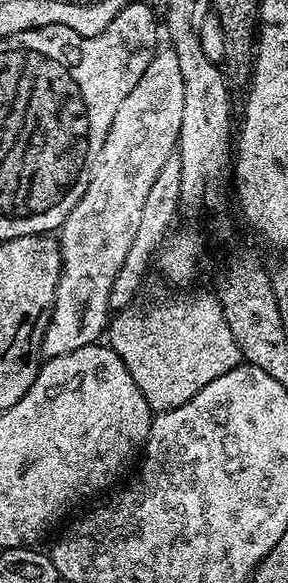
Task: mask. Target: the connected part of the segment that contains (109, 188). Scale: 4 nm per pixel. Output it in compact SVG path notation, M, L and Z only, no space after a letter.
M169 46L161 48L151 55L148 70L140 74L140 82L136 82L132 94L128 94L120 110L116 110L116 118L112 118L108 134L97 145L89 161L88 175L85 177L86 189L81 189L78 201L64 218L57 233L58 246L62 250L62 269L54 291L54 303L50 306L50 315L46 320L46 329L42 332L43 357L63 356L72 350L80 350L80 346L95 343L101 337L98 336L101 332L103 335L108 324L106 312L110 305L112 278L116 278L116 270L120 270L124 264L124 257L132 246L132 238L136 238L140 214L144 211L148 190L152 190L152 182L156 182L164 162L175 155L180 121L184 119L184 74L180 74L180 58L176 58L174 49Z

